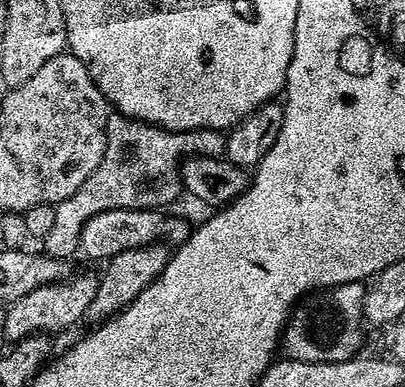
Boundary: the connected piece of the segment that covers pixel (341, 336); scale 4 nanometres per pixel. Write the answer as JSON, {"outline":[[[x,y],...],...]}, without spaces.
{"outline":[[[357,281],[336,285],[292,309],[283,327],[282,352],[293,359],[309,363],[340,361],[356,356],[363,345],[364,292],[364,286]]]}

